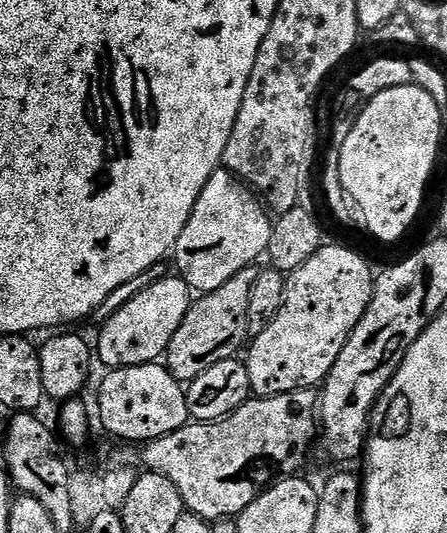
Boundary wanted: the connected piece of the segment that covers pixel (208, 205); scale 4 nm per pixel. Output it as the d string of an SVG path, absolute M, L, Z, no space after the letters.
M219 168L207 180L183 232L175 247L176 273L189 285L190 290L210 294L223 288L231 276L248 270L257 257L269 249L273 222L262 199L240 178Z

